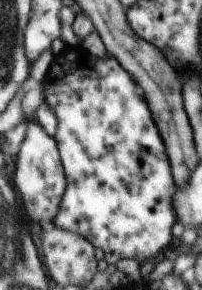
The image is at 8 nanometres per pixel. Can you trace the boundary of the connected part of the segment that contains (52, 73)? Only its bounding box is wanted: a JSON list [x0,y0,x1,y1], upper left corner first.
[40,44,176,264]

